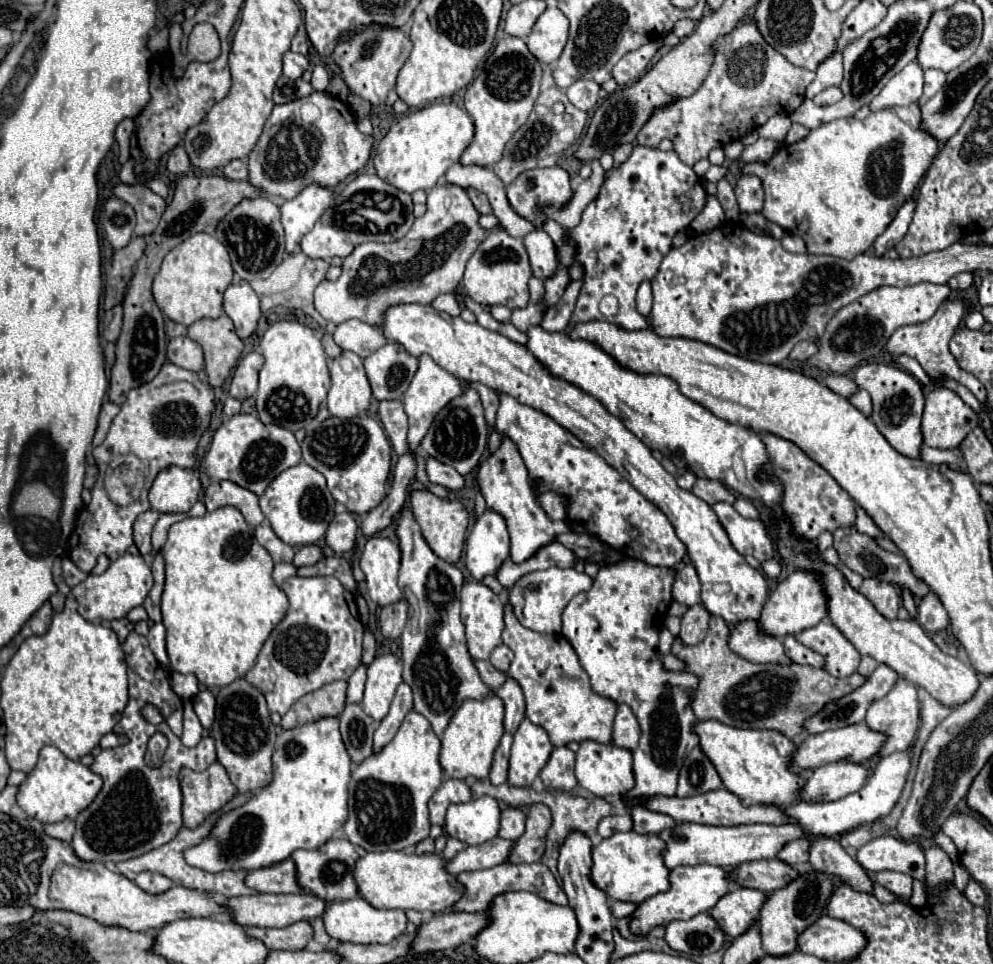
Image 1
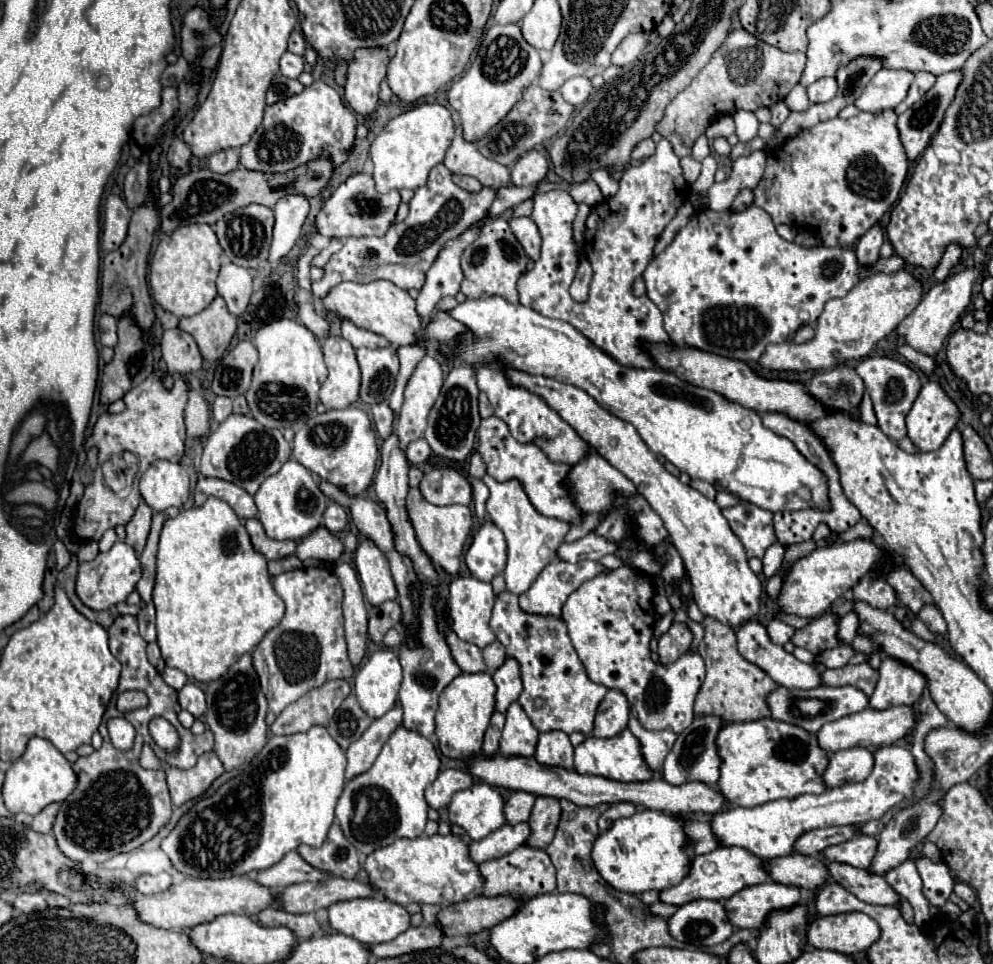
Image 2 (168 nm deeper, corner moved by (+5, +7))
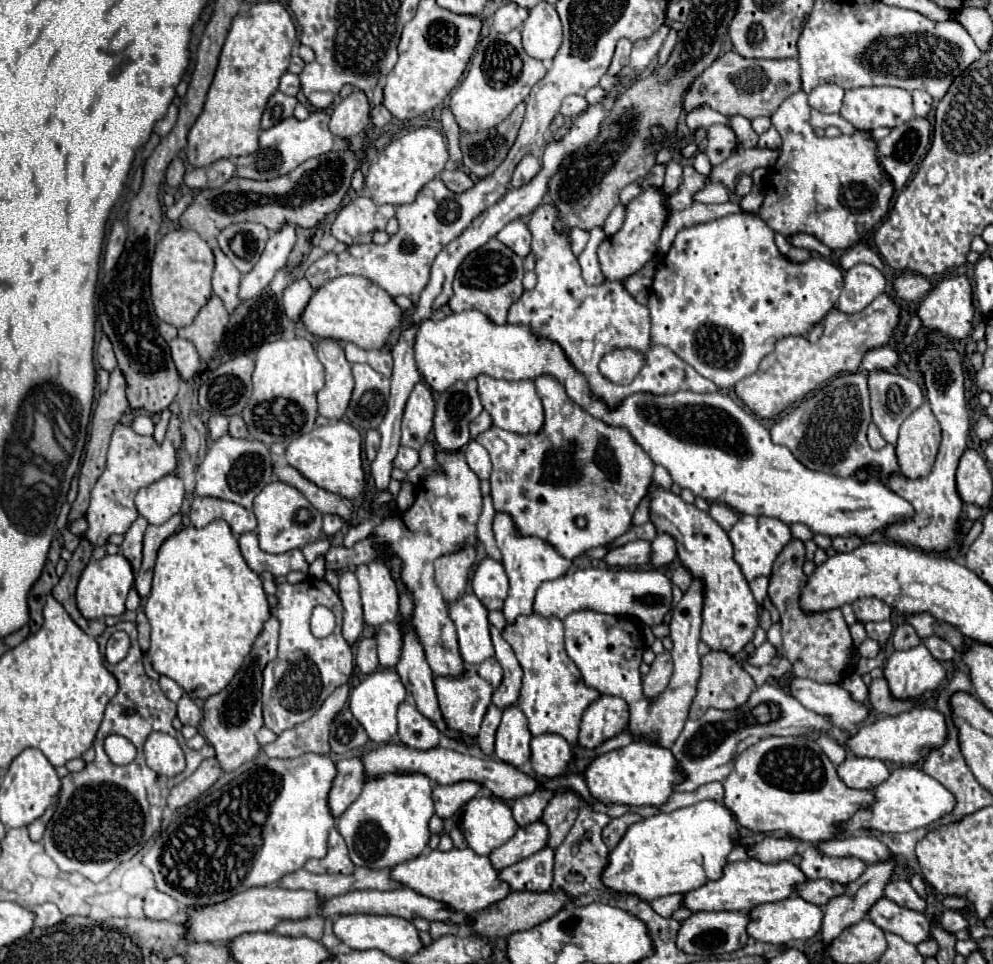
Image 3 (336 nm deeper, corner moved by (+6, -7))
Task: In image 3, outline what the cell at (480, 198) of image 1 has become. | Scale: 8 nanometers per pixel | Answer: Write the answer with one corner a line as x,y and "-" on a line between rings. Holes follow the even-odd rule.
444,170
440,174
440,180
452,190
452,192
464,192
466,188
472,188
474,182
470,180
470,176
462,170

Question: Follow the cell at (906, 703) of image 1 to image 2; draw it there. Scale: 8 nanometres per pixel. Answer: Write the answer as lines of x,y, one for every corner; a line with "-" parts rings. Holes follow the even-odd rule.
885,656
879,668
879,682
873,696
869,698
869,706
875,710
887,710
891,706
913,706
921,698
923,688
923,674
901,664
899,660

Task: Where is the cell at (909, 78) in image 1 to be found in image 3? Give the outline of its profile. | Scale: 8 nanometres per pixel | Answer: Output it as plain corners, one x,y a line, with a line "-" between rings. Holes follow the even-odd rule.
872,86
872,88
854,88
844,92
844,102
840,116
846,118
856,130
874,130
880,126
896,128
906,124
908,120
914,120
916,114
912,110
912,96
910,92
894,86

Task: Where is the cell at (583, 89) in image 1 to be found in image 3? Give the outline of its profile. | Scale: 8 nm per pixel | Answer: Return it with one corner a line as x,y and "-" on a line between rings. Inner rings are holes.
568,96
564,102
562,102
562,108
560,108
560,114
564,118
574,118
578,116
578,112
584,112
588,106
586,98
584,96

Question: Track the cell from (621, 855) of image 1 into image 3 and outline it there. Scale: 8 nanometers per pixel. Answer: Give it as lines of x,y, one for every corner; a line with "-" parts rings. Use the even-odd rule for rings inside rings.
702,800
674,812
658,812
628,828
610,852
610,864
602,874
602,882
608,888
634,892
634,896
650,902
668,894
686,894
722,876
728,864
726,858
740,840
738,830
732,812
716,800

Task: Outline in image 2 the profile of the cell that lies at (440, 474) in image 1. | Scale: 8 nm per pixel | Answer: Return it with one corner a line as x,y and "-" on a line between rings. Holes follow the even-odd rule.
419,438
415,442
411,442
411,446
407,448
407,460
413,464
413,466
421,466
421,464
427,464
431,460
433,452
431,448
427,446
425,438

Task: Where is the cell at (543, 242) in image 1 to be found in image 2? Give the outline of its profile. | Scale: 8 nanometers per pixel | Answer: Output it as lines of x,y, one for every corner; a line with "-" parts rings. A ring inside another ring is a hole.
513,218
513,220
509,220
509,226
511,226
513,234
517,236
517,240
521,242
525,254
531,260
539,260
541,234
539,234
539,228
535,226
535,222
531,218

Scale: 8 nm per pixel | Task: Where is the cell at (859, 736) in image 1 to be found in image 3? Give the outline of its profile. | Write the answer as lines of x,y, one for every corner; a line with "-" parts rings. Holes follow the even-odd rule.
918,706
918,708
912,708
910,712
888,716
878,722
862,726
858,734
848,738
848,746
856,756
878,758
884,762
888,760
900,766
914,766
922,758
926,758
926,754
930,754
932,750
942,748
946,738
948,738
948,726
946,726
944,714
932,706

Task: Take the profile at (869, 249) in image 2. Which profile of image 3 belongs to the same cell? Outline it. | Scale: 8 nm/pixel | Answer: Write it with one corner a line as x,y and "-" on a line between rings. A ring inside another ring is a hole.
858,264
844,272
844,288
838,298
838,308
844,314
856,314
864,310
886,288
886,280
880,270
868,264

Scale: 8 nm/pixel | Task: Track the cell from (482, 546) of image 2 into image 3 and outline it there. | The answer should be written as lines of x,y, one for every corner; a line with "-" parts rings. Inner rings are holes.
494,558
480,562
472,578
472,590
490,612
502,610
508,596
508,576
504,572
504,566

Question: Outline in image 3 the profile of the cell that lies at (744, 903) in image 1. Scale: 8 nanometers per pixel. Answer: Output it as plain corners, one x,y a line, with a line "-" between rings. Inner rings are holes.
790,896
790,900
772,902
772,904
760,904
750,912
750,924
748,932
752,938
760,942
772,942
772,944
788,944
792,940
808,940
812,938
822,924
822,908
816,904
806,902
800,896

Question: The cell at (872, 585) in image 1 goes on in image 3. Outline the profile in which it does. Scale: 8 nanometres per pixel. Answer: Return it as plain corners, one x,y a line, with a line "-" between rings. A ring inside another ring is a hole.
860,598
852,604
852,610
860,622
882,622
890,618
892,608
878,598

